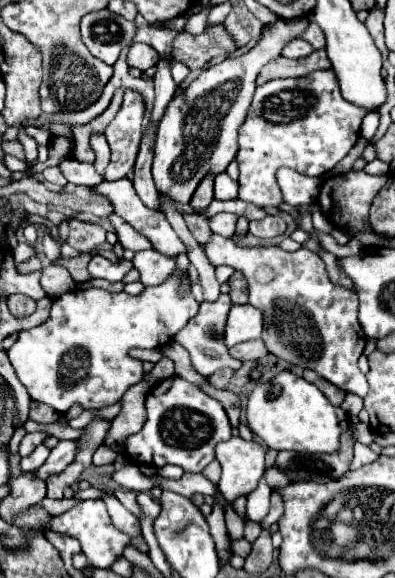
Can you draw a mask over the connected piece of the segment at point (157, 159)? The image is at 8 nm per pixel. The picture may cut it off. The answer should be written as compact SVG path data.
M278 18L272 26L262 28L260 40L250 52L204 70L180 96L172 98L164 118L160 120L154 148L152 176L160 194L186 204L208 172L218 174L226 170L230 160L236 156L238 128L248 116L258 72L264 64L282 56L284 44L298 38L308 24L308 18Z

